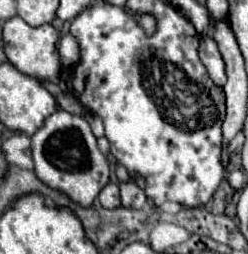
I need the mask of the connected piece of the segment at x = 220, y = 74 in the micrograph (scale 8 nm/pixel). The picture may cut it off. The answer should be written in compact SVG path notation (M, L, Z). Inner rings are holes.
M212 37L200 39L200 59L202 59L204 67L208 69L210 79L222 87L226 83L226 71L224 71L224 61L218 51L218 45L214 43Z

